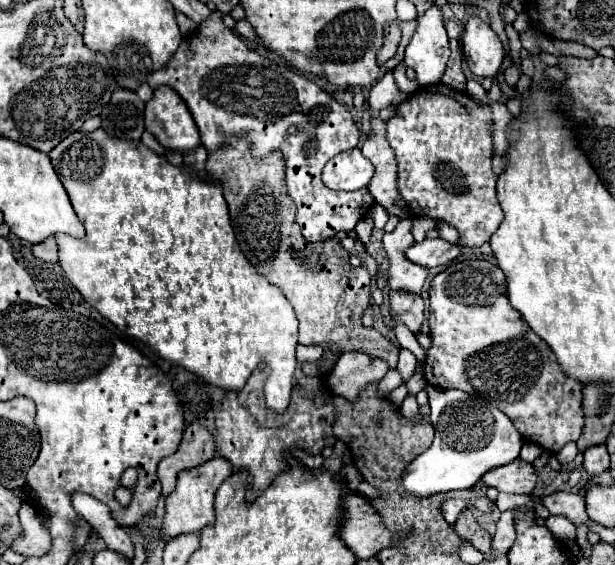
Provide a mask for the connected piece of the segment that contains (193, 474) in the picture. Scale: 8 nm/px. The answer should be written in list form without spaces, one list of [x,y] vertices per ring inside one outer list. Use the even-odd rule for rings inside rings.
[[[214,457],[214,459],[206,461],[200,467],[192,467],[192,469],[182,471],[178,475],[176,489],[166,499],[166,515],[164,515],[162,525],[160,525],[160,539],[168,541],[176,535],[202,531],[206,525],[212,525],[214,517],[216,517],[216,513],[214,513],[214,495],[216,495],[218,487],[230,475],[232,475],[232,465],[228,465],[228,461],[224,461],[224,457]]]

